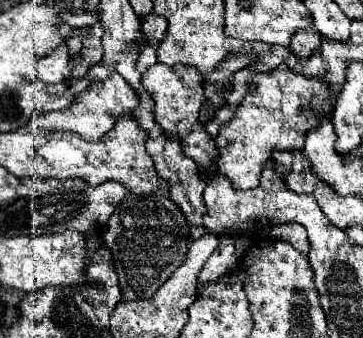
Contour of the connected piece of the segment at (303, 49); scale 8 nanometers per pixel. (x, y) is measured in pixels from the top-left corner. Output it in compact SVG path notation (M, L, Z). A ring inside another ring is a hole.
M311 25L311 29L299 29L299 33L295 33L295 37L291 37L291 53L295 53L295 57L309 57L311 53L315 53L321 45L321 33L315 29L315 25Z

